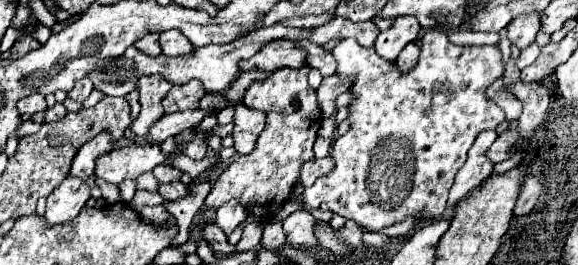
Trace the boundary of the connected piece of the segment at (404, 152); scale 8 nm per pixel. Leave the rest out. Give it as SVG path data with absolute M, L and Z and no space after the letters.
M427 30L423 34L419 62L409 72L401 72L395 62L381 58L375 48L365 48L351 38L341 40L331 52L337 60L337 76L343 80L353 78L349 88L353 102L347 106L351 128L333 142L331 156L335 168L317 178L311 188L305 188L303 202L311 208L325 202L331 212L353 220L365 232L379 232L409 216L423 220L441 218L449 188L465 164L467 150L477 134L487 128L497 128L505 120L503 110L485 96L487 86L503 76L501 50L497 46L457 46L441 30Z

